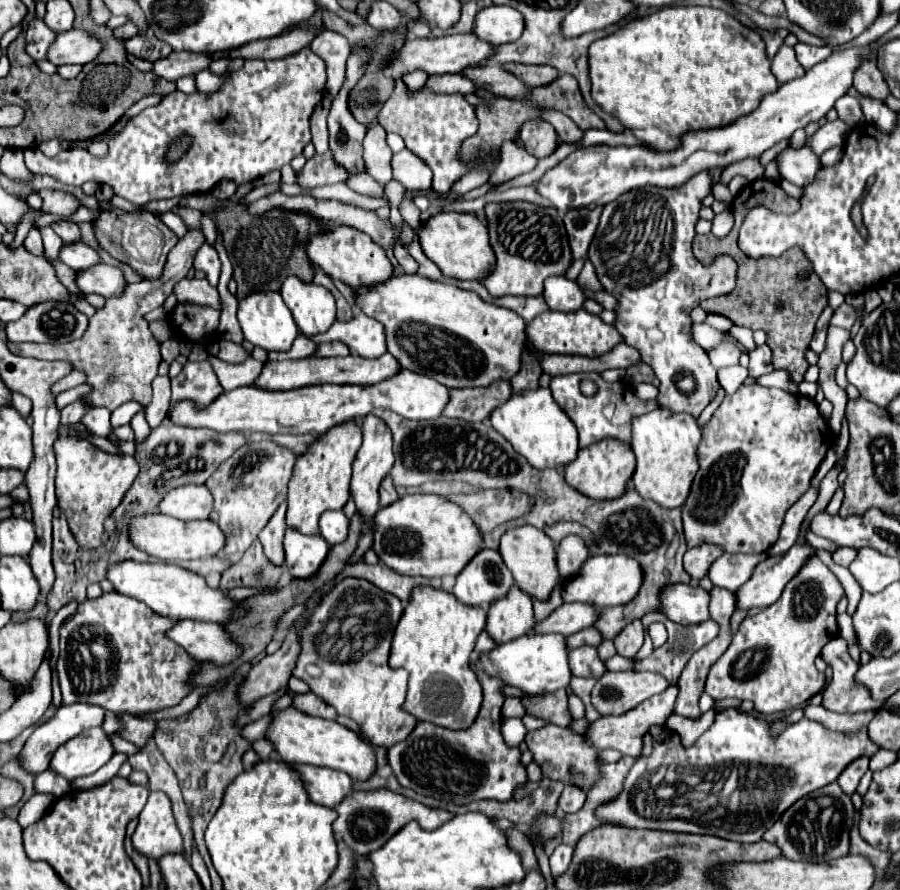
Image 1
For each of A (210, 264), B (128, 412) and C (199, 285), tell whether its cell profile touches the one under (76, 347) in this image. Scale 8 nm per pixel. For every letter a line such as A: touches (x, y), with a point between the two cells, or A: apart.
A: touches (196, 251)
B: touches (128, 401)
C: touches (177, 282)

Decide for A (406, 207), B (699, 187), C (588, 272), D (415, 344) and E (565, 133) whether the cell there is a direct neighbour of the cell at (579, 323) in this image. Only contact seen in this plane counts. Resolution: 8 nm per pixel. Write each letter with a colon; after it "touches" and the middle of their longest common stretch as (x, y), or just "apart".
A: apart
B: touches (618, 332)
C: apart
D: touches (525, 332)
E: apart

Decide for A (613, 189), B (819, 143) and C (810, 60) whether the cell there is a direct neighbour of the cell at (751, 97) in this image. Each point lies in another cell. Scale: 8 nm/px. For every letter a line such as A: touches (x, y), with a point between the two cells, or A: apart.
A: touches (717, 127)
B: apart
C: apart

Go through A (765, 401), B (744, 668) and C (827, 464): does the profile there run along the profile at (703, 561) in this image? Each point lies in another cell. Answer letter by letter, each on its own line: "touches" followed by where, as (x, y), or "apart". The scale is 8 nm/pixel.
A: touches (708, 543)
B: apart
C: apart

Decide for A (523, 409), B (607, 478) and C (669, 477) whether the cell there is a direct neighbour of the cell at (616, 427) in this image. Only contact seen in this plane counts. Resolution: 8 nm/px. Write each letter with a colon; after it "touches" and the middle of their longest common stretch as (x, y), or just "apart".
A: touches (566, 414)
B: touches (604, 439)
C: touches (634, 417)

